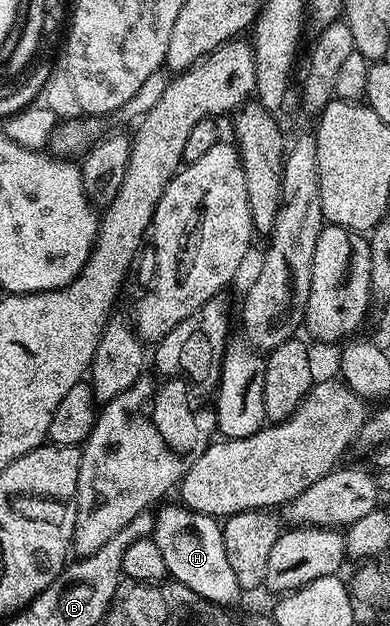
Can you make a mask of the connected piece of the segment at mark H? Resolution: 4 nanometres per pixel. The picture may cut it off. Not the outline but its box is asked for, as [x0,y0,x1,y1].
[152,504,243,607]

